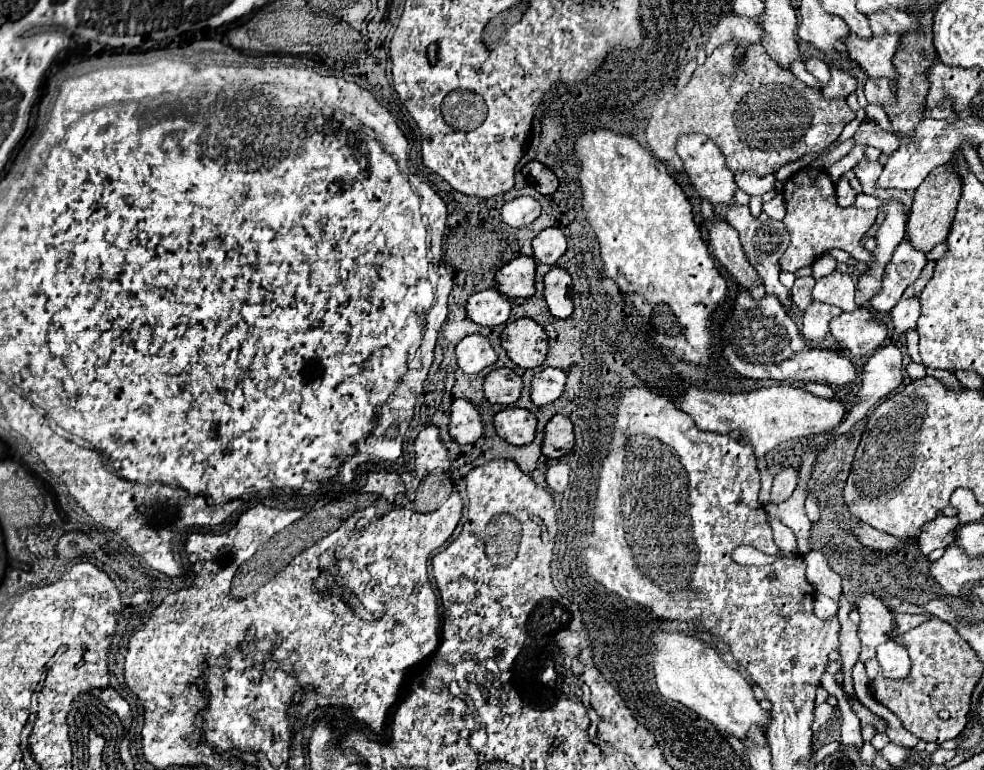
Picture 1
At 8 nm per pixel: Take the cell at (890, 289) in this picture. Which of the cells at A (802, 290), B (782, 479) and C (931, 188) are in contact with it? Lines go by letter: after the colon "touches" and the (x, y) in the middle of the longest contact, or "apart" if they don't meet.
A: apart
B: apart
C: touches (913, 246)

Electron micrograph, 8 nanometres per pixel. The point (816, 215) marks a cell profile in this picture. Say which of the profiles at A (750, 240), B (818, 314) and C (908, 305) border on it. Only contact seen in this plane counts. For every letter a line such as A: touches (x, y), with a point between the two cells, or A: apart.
A: touches (787, 246)
B: apart
C: apart

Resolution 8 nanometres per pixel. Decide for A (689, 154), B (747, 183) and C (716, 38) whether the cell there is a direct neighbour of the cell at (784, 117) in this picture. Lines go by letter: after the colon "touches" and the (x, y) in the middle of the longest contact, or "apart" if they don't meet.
A: touches (711, 139)
B: touches (754, 172)
C: touches (725, 42)

